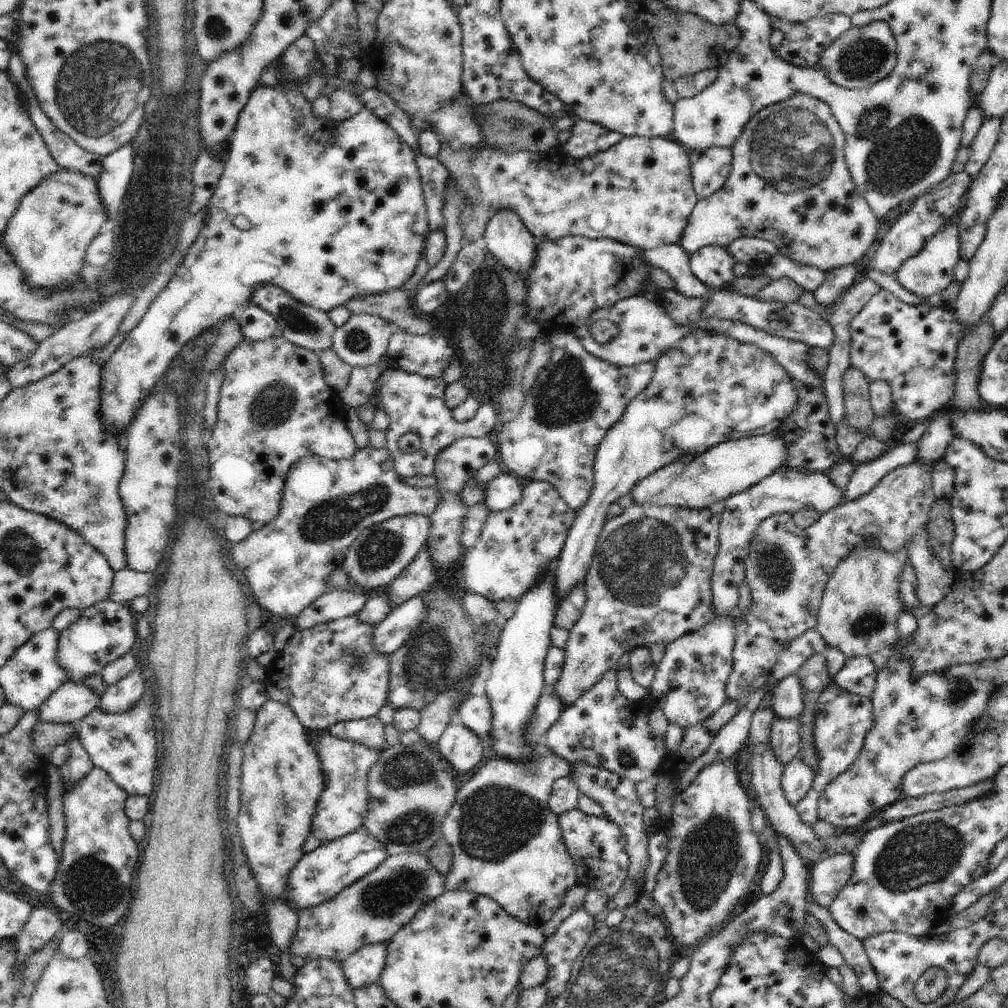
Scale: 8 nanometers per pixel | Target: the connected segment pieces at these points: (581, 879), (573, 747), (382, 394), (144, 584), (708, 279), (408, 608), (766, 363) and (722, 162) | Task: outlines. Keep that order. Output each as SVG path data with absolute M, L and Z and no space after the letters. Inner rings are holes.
M576 807L559 814L558 818L568 854L575 866L577 884L589 888L590 891L602 891L611 899L627 879L630 861L625 849L625 834L606 816L592 816Z
M616 667L606 674L578 700L575 700L550 727L544 744L569 763L584 761L602 767L633 783L658 774L659 762L667 754L665 735L655 735L648 718L640 718L630 702L617 688Z
M390 365L376 380L375 392L371 398L374 406L381 406L381 409L389 416L389 427L385 432L386 448L391 454L391 457L395 460L393 469L399 474L401 478L420 476L429 477L433 474L433 468L435 465L435 458L437 452L440 452L444 447L447 447L450 443L456 439L464 437L486 437L492 430L497 430L499 427L499 411L488 403L479 408L476 416L468 422L457 423L454 421L451 410L446 406L444 402L445 388L447 384L440 378L424 378L422 375L416 373L409 373L402 369ZM407 432L413 432L420 437L420 448L412 453L404 454L398 447L398 440L400 436L404 436Z
M124 567L115 572L106 600L126 605L136 597L146 594L152 588L152 584L154 584L154 574L144 574Z
M708 245L699 248L696 252L690 255L690 268L692 272L707 284L710 291L728 291L727 288L731 282L734 282L736 278L732 272L732 266L736 263L732 260L732 257L728 254L728 251L724 247L716 245Z
M420 595L413 596L392 609L372 633L372 646L381 655L389 656L420 626L426 616L427 608Z
M697 328L683 336L675 347L663 352L655 362L654 374L648 386L630 401L622 416L606 431L598 445L593 466L592 494L587 503L576 511L576 518L554 567L557 604L566 599L575 586L583 584L594 556L598 535L606 522L606 511L612 503L628 495L643 478L672 464L682 454L696 458L724 441L774 433L795 411L798 402L796 380L772 354L755 344L740 342L724 333Z
M712 147L689 152L693 187L700 199L709 197L727 181L733 161L732 149Z

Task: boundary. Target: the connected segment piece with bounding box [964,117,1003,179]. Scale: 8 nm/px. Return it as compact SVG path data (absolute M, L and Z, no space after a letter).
M990 117L988 120L985 120L972 141L970 146L971 155L969 156L964 171L973 179L982 170L992 149L996 146L1002 119L1003 117Z

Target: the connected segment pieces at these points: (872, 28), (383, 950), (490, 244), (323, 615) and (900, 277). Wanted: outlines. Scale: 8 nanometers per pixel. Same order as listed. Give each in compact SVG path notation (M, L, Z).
M874 21L863 27L850 27L830 47L825 49L817 68L822 69L832 82L849 89L867 89L888 76L897 63L897 44L884 21Z
M387 943L364 945L341 962L344 978L353 992L377 982L387 952Z
M509 208L498 209L487 222L483 236L487 249L502 264L527 278L539 241Z
M335 588L319 596L309 604L294 620L298 631L312 628L319 624L326 624L338 619L351 617L366 604L369 594L349 592Z
M962 202L962 208L950 220L947 225L936 231L926 241L926 244L920 249L920 252L912 258L906 259L902 266L897 270L895 277L908 292L916 294L922 299L936 297L954 280L954 266L960 260L960 229L961 212L965 208L965 202Z

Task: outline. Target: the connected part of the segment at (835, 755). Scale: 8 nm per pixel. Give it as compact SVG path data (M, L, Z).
M834 680L820 693L816 706L818 710L813 722L813 747L818 759L817 771L811 789L794 806L803 820L811 821L810 826L813 826L813 821L819 816L817 802L824 789L856 762L861 748L864 747L866 735L873 727L873 704L870 697L846 692Z

